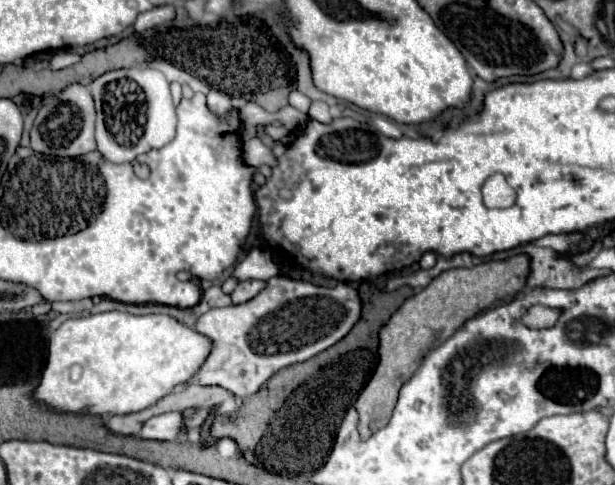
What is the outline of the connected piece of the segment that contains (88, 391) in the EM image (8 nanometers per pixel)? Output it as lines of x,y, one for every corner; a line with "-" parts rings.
101,312
85,318
63,322
51,336
47,348
47,364
41,380
33,390
33,398
41,400
55,412
81,412
93,416
115,416
141,412
167,396
175,386
183,386
199,370
211,350
209,338
165,314
131,316
127,312

